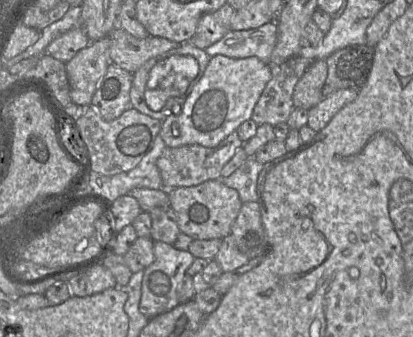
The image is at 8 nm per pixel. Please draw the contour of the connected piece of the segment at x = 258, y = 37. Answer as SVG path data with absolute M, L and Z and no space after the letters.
M268 22L258 28L230 30L219 41L204 49L210 57L257 57L268 63L277 41L277 23Z

